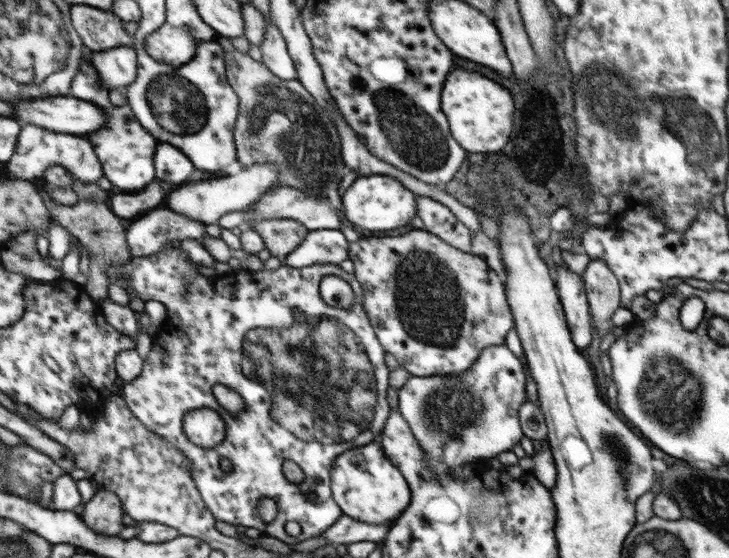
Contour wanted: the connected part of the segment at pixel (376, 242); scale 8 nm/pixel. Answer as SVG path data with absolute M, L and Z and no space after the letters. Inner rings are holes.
M412 228L410 232L406 230L406 234L400 232L400 234L390 234L390 236L382 236L382 238L376 236L376 234L369 237L360 236L358 241L349 243L349 258L354 263L354 276L363 290L364 310L370 319L379 343L387 354L392 354L392 356L396 357L399 366L405 368L411 376L431 377L434 375L463 373L472 366L482 349L488 348L490 345L505 344L508 331L515 328L511 307L506 298L507 290L505 289L503 278L498 276L497 272L494 272L483 258L473 253L458 250L444 242L439 236L424 229Z

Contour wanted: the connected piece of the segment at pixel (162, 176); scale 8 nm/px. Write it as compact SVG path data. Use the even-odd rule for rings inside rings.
M167 143L159 145L155 154L156 178L171 184L178 184L192 180L197 176L196 166L178 147Z

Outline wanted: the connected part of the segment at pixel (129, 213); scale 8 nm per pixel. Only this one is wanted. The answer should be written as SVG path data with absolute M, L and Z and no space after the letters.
M151 182L140 194L113 194L110 200L111 212L122 221L128 223L145 212L161 207L164 203L164 189L156 182Z

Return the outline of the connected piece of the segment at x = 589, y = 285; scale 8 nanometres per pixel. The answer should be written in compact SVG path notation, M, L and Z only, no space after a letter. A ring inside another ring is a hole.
M594 258L582 278L597 335L610 334L615 327L610 318L621 307L621 288L616 275L605 260Z

